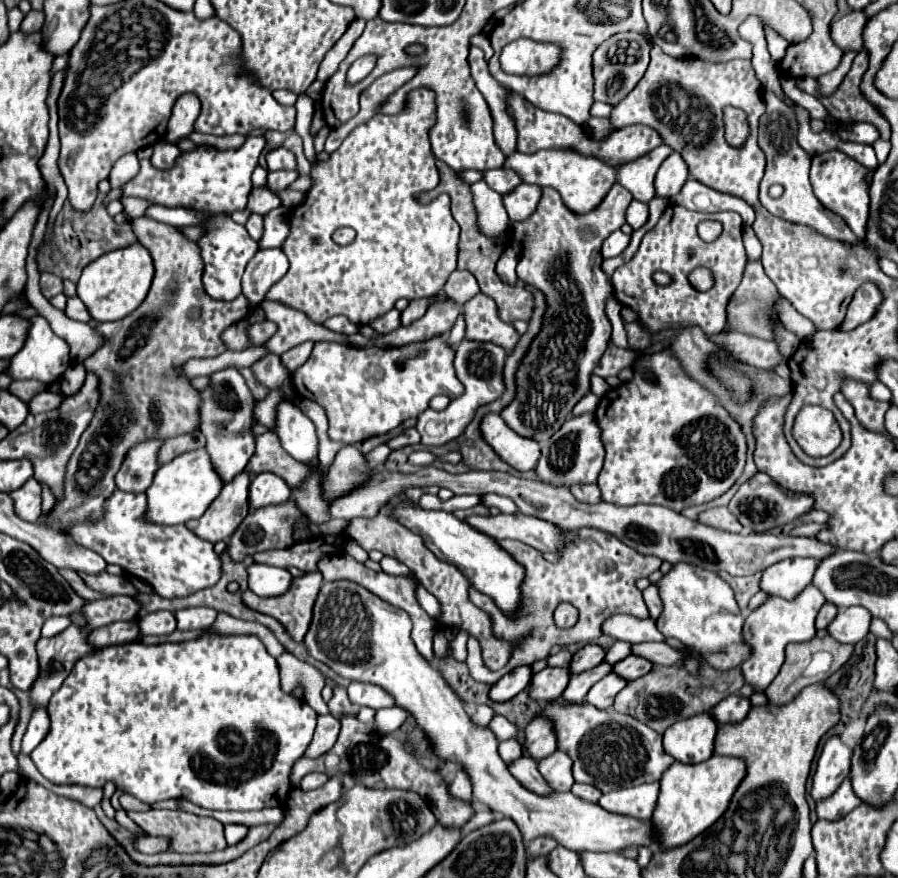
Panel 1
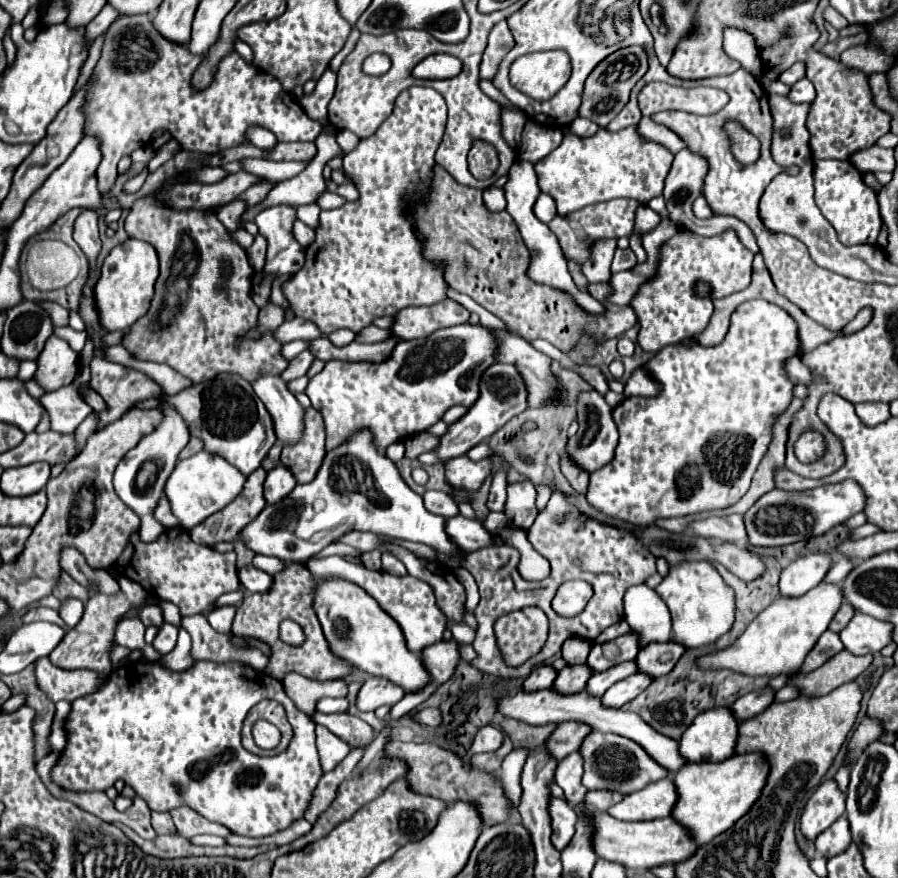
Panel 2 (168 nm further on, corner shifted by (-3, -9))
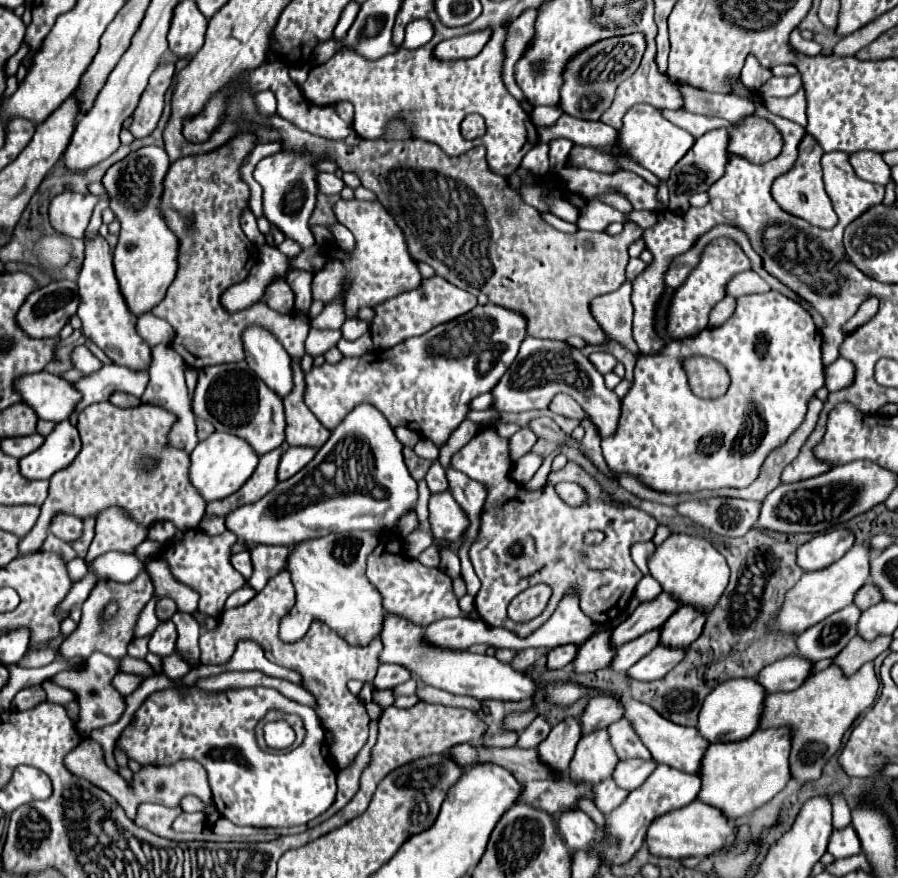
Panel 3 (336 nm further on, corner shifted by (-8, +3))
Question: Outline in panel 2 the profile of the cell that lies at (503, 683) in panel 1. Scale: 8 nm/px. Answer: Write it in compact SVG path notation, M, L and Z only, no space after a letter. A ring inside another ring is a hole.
M538 666L536 670L532 670L532 674L526 678L524 682L524 690L532 692L532 690L544 690L544 688L552 688L554 680L556 680L556 670L552 666Z

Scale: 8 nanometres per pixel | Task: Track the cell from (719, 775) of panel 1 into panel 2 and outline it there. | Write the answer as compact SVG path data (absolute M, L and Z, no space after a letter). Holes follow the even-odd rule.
M758 752L734 754L722 762L686 764L674 774L680 800L674 806L672 816L690 830L698 844L708 844L750 812L766 786L766 774L770 774L770 764L766 764L766 758Z

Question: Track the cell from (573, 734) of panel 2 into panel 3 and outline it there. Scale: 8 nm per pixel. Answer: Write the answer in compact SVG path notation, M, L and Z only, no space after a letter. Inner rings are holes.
M613 696L591 698L589 704L585 706L583 714L579 716L579 724L581 724L583 736L587 732L595 732L595 730L607 728L611 722L619 720L621 714L623 714L623 708Z

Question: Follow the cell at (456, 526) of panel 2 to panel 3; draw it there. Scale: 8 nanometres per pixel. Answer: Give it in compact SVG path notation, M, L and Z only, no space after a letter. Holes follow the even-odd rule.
M449 492L431 494L429 522L433 528L433 536L447 542L461 540L469 528L469 518L465 510L459 508L459 504Z

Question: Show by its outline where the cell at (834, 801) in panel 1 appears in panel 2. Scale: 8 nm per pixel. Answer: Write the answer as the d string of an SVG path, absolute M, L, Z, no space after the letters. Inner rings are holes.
M838 818L828 830L824 830L818 838L816 838L816 850L824 856L836 856L842 854L848 846L850 846L852 838L850 838L850 826L846 822L846 818Z

